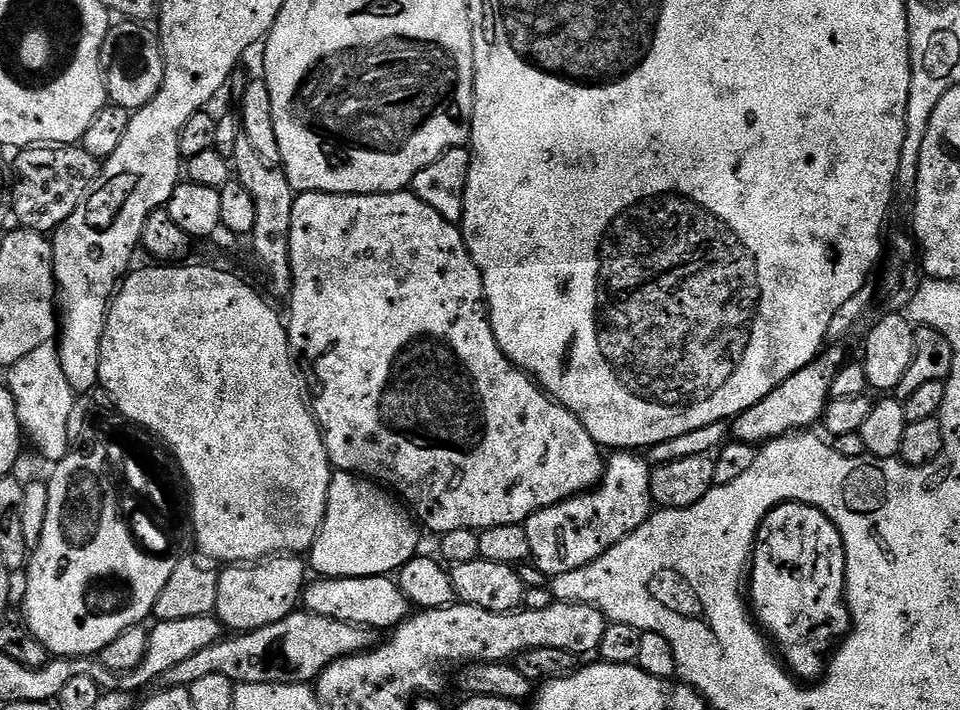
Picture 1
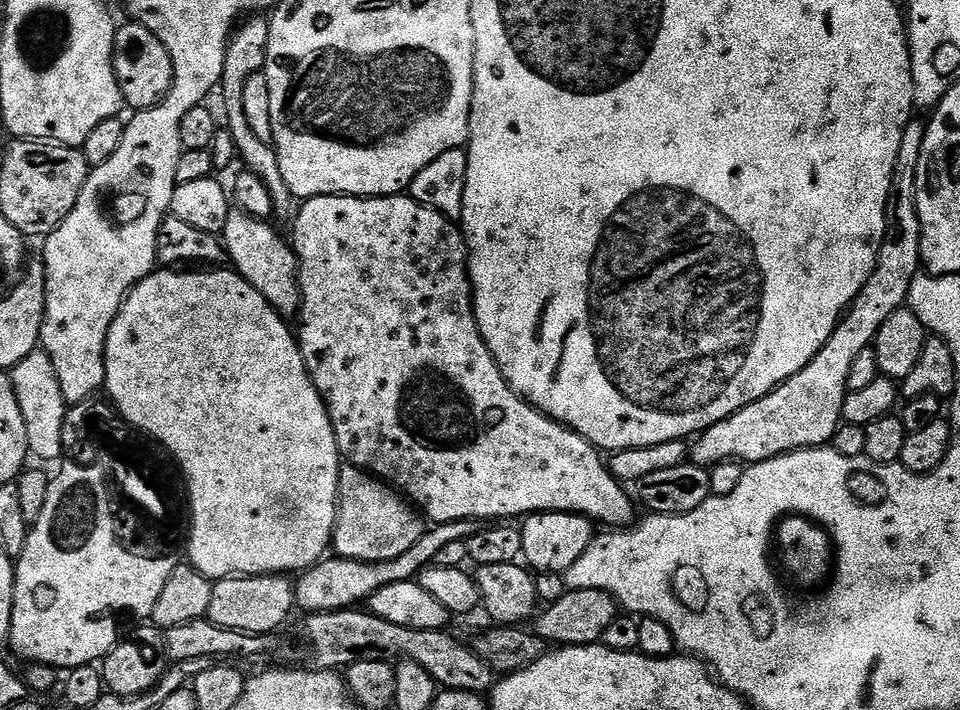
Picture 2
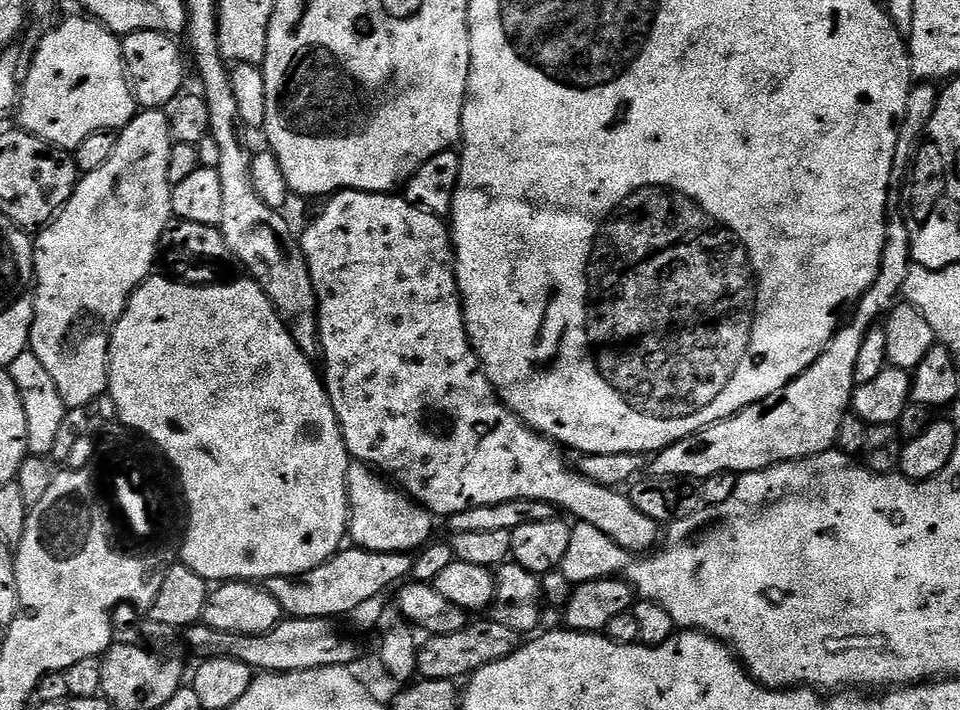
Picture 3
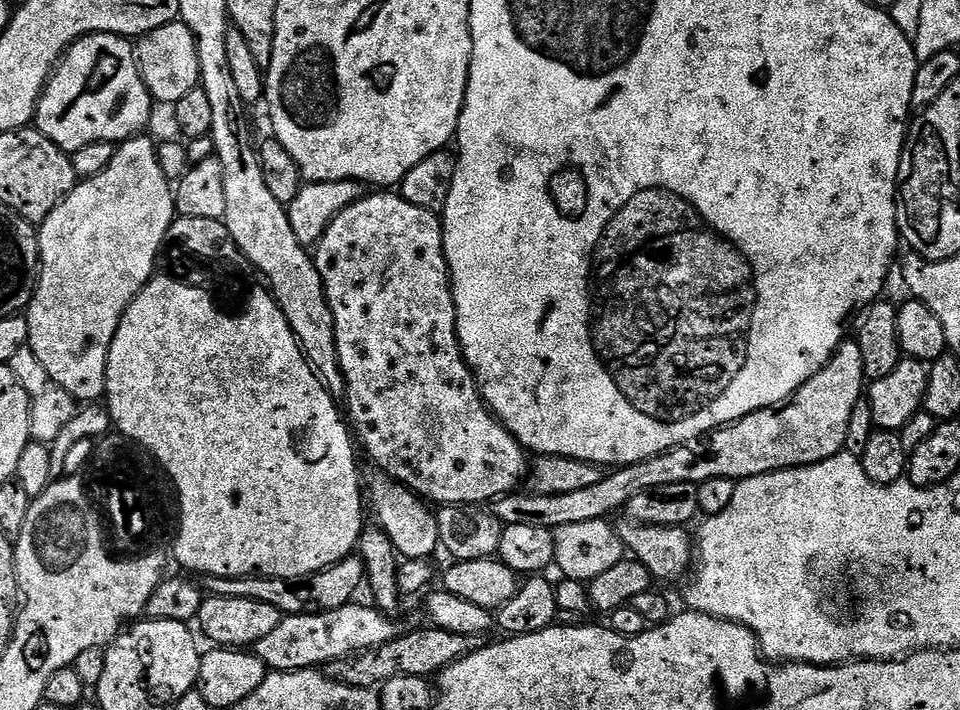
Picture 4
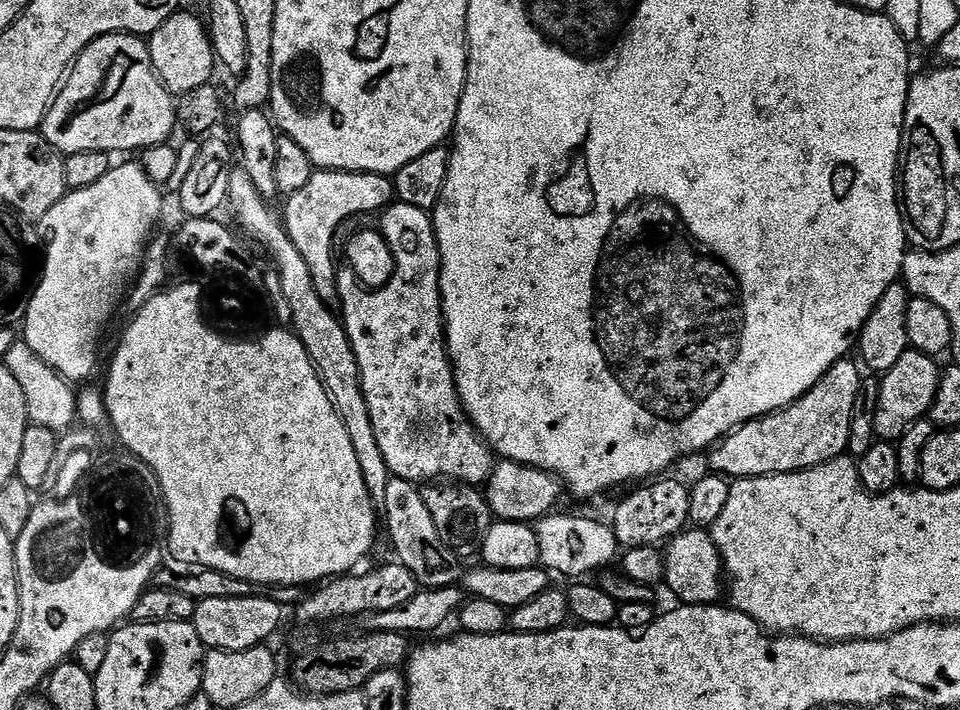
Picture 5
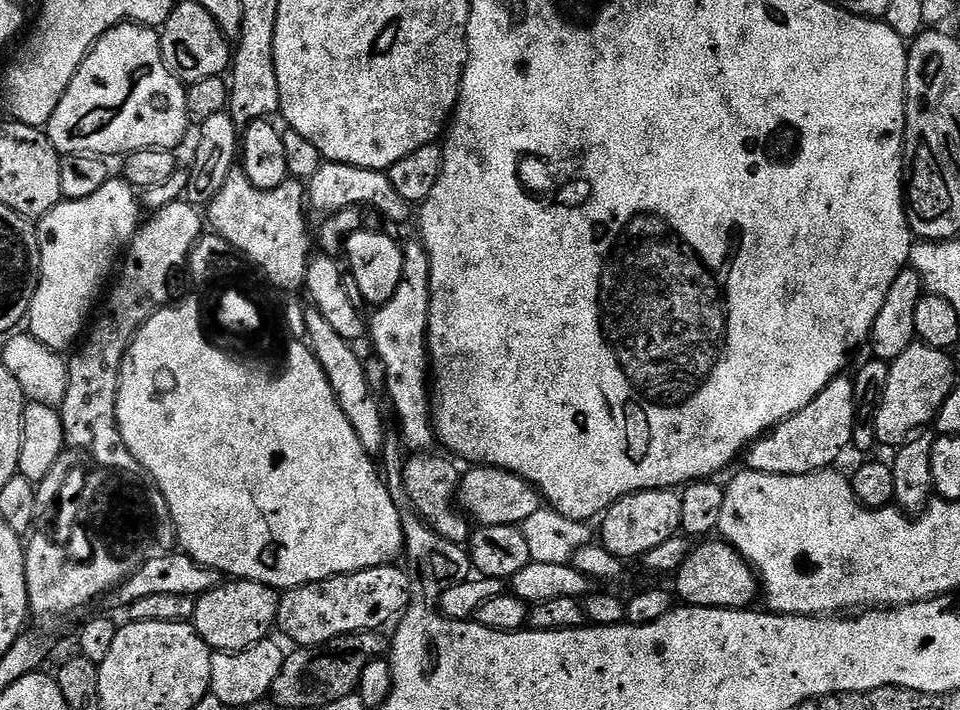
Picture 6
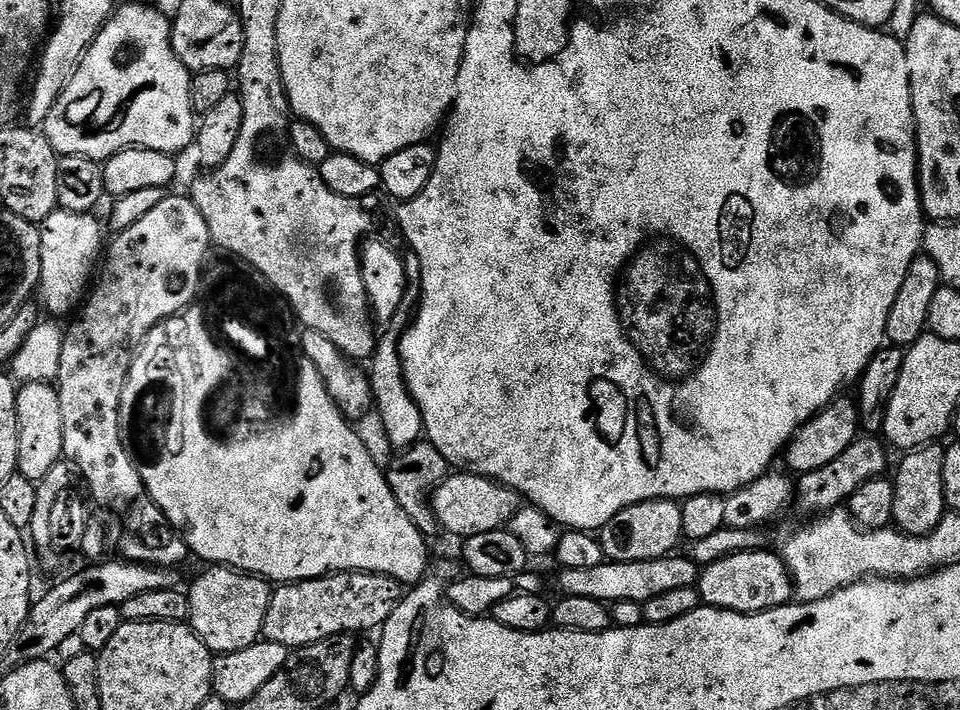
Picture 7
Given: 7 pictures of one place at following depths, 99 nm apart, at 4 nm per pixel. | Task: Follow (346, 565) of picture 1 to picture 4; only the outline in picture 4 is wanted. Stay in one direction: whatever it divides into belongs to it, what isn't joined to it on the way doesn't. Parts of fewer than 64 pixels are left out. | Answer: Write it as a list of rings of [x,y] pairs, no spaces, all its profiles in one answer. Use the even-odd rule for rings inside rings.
[[[376,470],[373,471],[373,476],[366,480],[366,500],[376,511],[375,519],[386,530],[386,534],[390,536],[390,542],[394,542],[397,553],[404,560],[427,560],[433,554],[432,551],[437,551],[440,548],[440,535],[438,534],[438,522],[436,521],[436,512],[421,497],[417,496],[404,484],[400,484],[394,478],[390,478],[386,473]]]

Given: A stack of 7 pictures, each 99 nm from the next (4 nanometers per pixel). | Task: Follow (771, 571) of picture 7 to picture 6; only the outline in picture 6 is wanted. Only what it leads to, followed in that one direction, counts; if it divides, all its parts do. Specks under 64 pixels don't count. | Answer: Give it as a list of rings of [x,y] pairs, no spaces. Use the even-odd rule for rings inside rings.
[[[708,538],[703,542],[697,543],[692,552],[682,562],[682,566],[674,574],[676,588],[674,592],[680,596],[685,605],[693,608],[738,608],[747,609],[755,600],[758,600],[758,577],[751,564],[741,558],[740,553],[723,538]]]

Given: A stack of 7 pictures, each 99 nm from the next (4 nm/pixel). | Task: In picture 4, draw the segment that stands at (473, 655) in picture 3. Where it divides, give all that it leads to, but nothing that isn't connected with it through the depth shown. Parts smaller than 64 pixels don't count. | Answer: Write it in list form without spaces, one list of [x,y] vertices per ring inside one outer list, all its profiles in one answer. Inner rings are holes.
[[[425,626],[425,628],[418,629],[417,632],[410,633],[409,636],[397,635],[395,640],[388,640],[386,646],[381,648],[370,652],[355,652],[353,656],[323,665],[322,671],[325,676],[338,681],[339,684],[349,684],[351,688],[376,690],[390,678],[399,676],[435,677],[454,662],[467,656],[469,652],[476,651],[477,647],[477,637],[450,634],[441,628]]]

